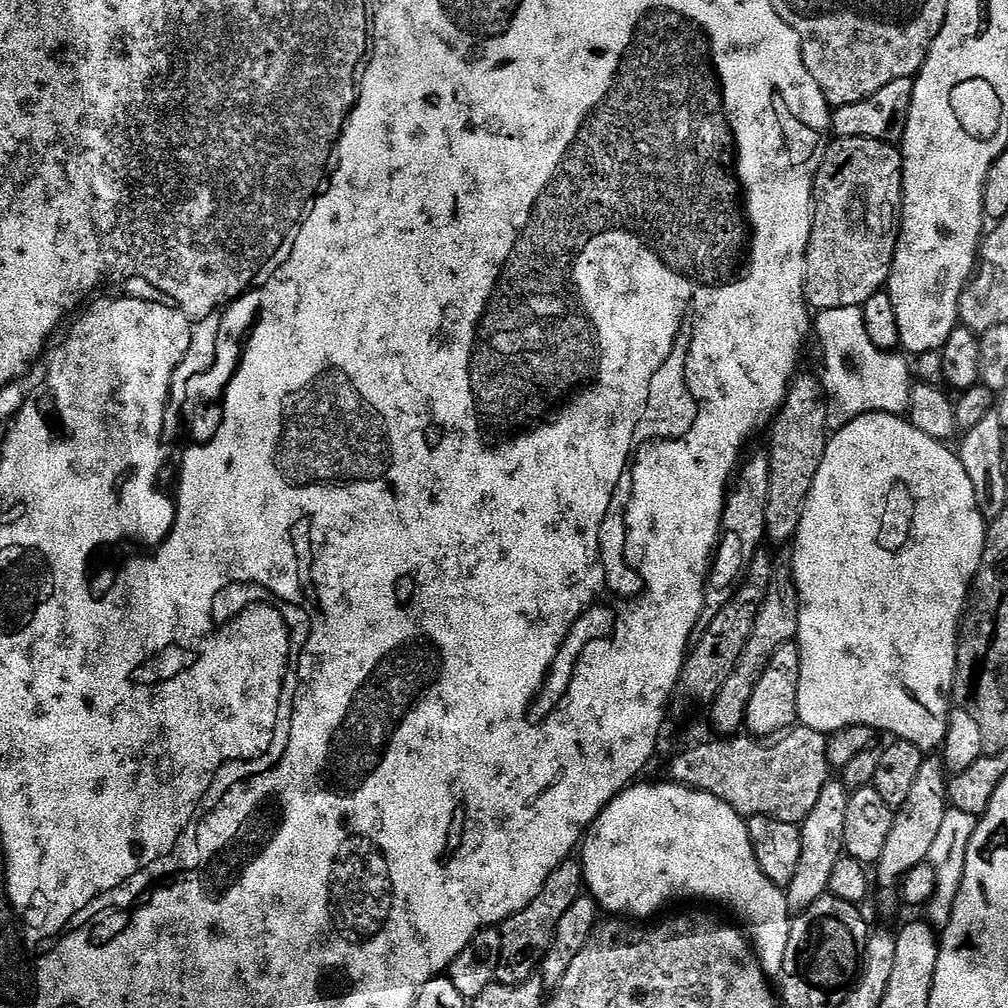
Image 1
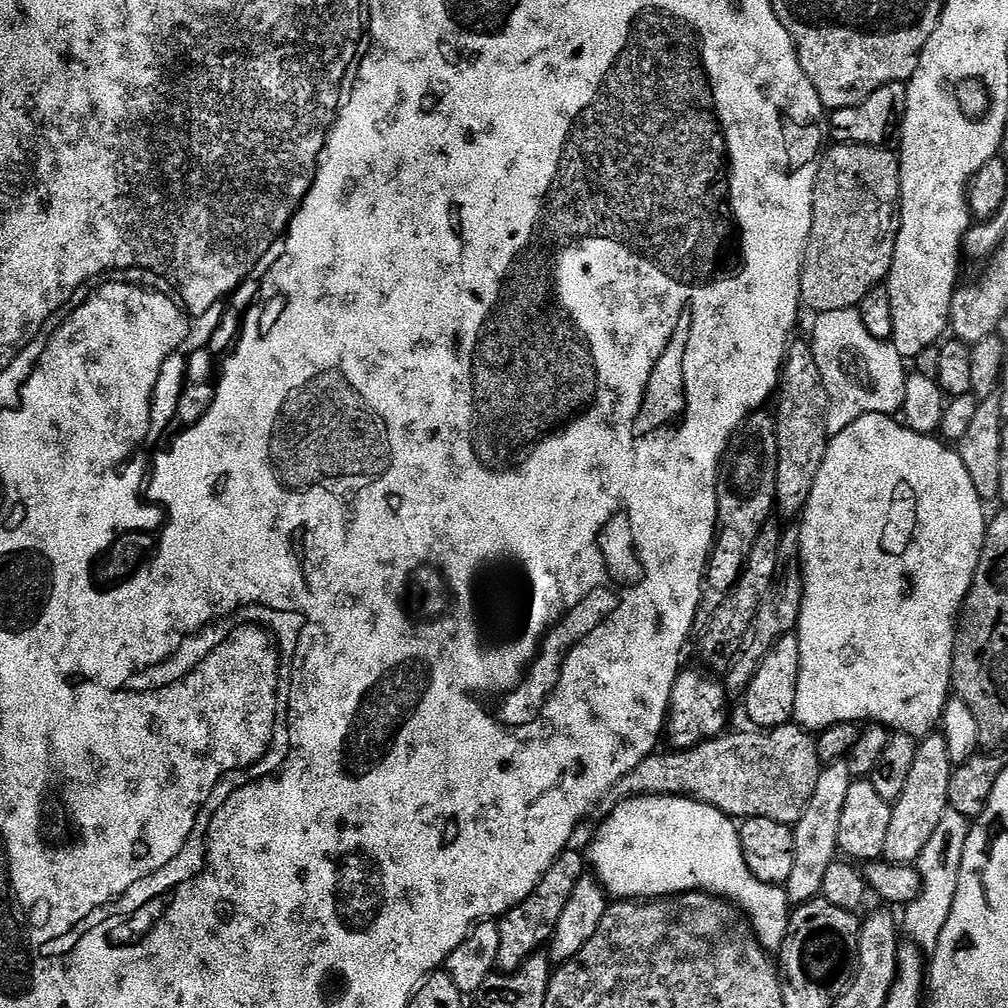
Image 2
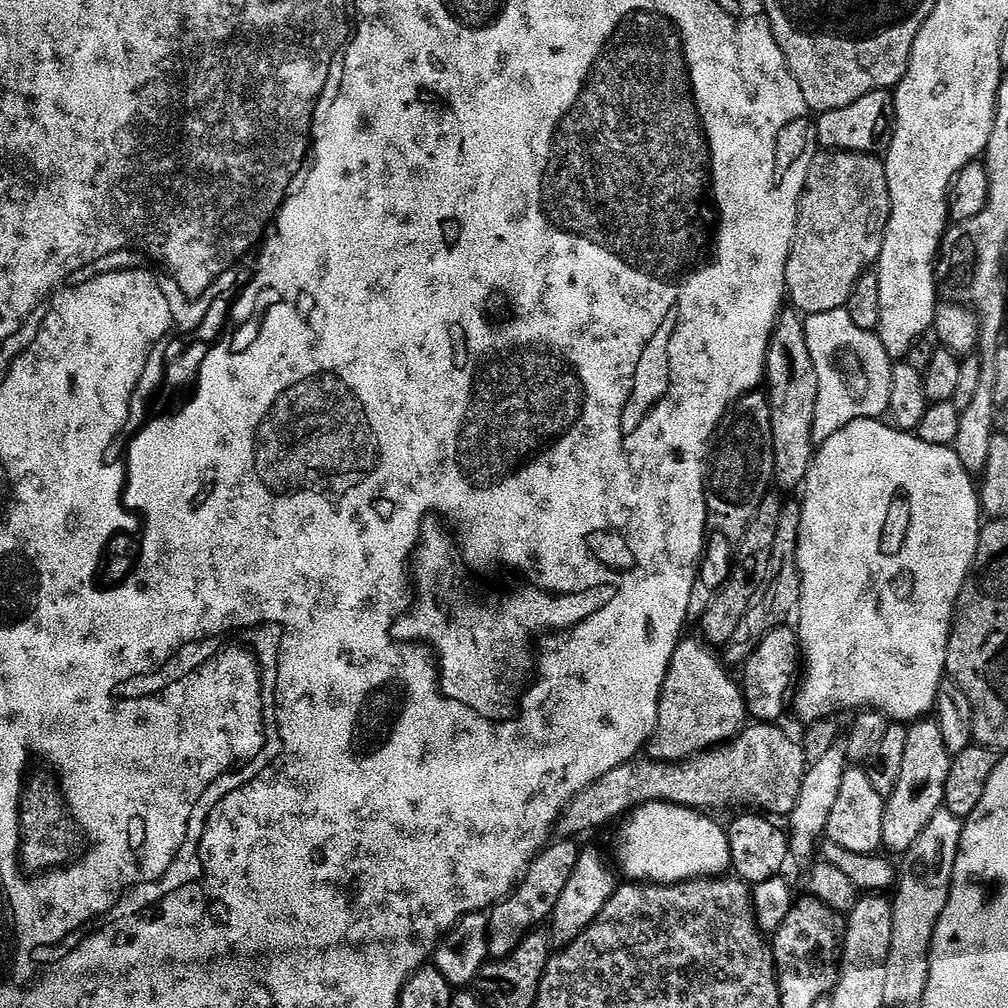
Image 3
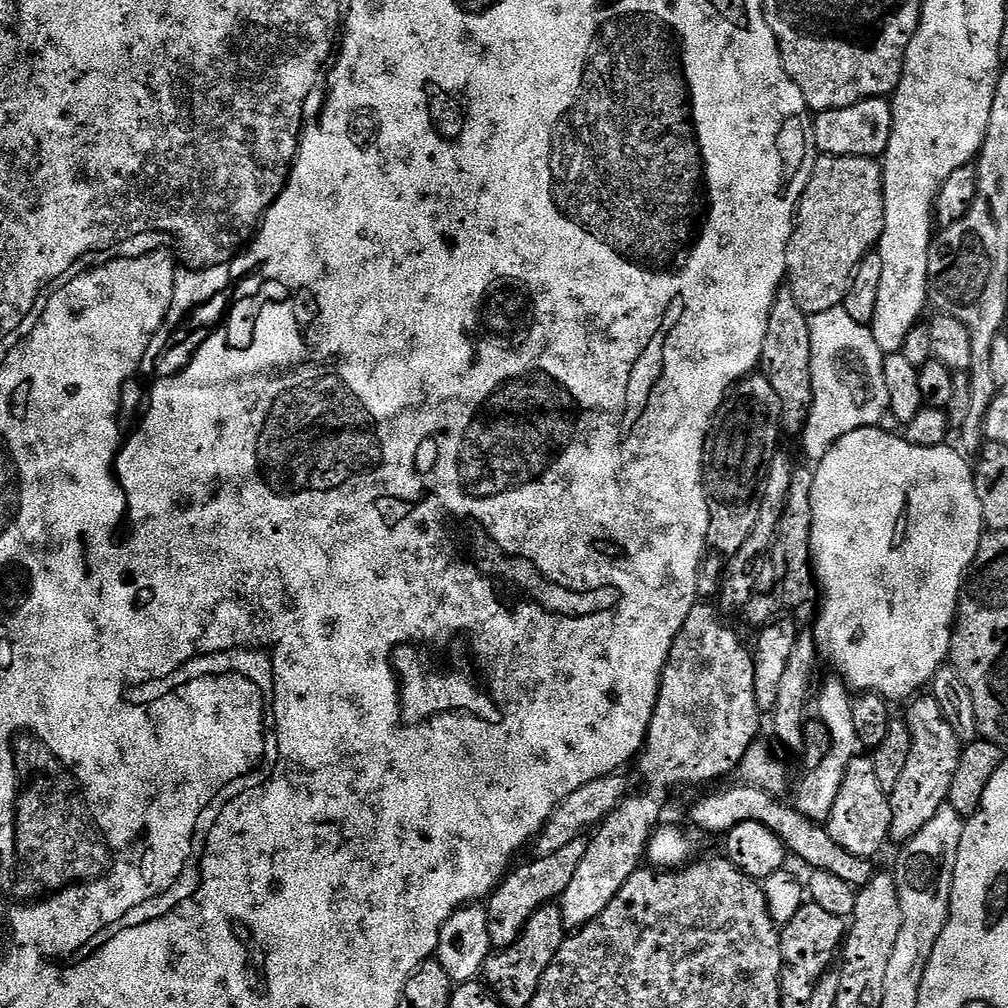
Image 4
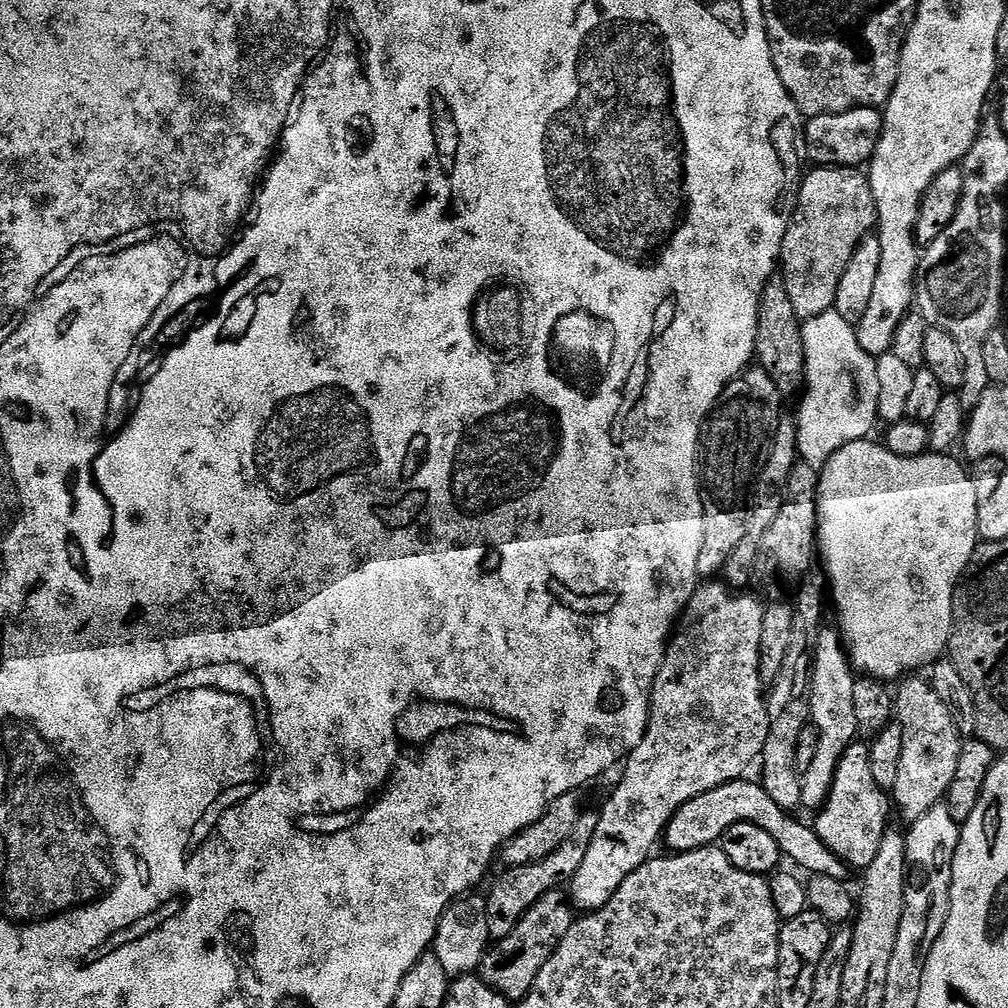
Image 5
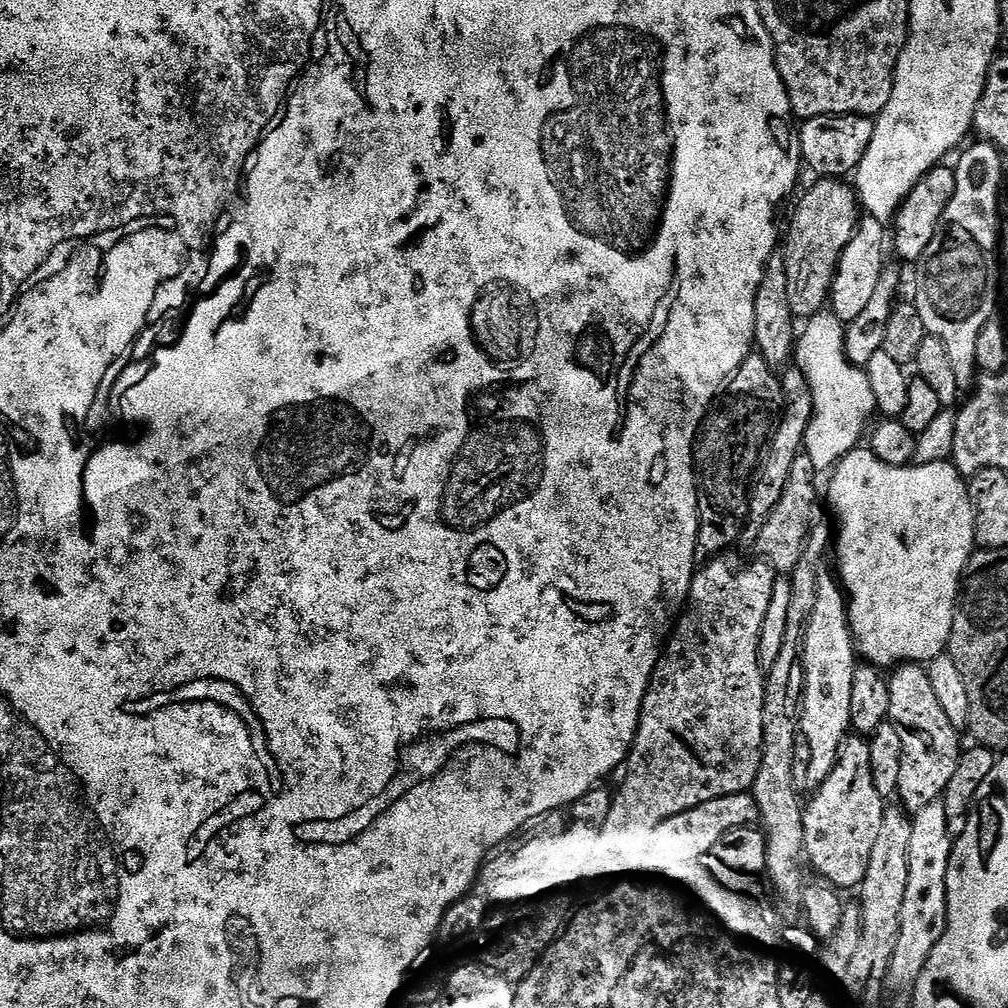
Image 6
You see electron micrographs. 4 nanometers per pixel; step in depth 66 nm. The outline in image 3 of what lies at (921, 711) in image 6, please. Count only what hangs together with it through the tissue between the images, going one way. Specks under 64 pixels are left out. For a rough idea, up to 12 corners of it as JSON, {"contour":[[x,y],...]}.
{"contour":[[935,719],[908,728],[882,818],[885,853],[908,852],[945,807],[953,757]]}

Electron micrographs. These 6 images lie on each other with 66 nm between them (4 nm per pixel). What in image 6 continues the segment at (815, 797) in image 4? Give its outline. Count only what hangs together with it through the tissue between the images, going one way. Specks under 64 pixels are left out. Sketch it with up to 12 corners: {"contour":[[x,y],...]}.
{"contour":[[821,571],[804,631],[800,732],[818,786],[850,735],[858,649]]}

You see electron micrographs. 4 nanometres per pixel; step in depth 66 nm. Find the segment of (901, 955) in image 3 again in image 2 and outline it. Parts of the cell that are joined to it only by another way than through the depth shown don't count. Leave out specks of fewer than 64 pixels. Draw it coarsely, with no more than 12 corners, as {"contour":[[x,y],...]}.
{"contour":[[945,812],[914,862],[902,932],[936,951],[958,890],[967,817]]}

